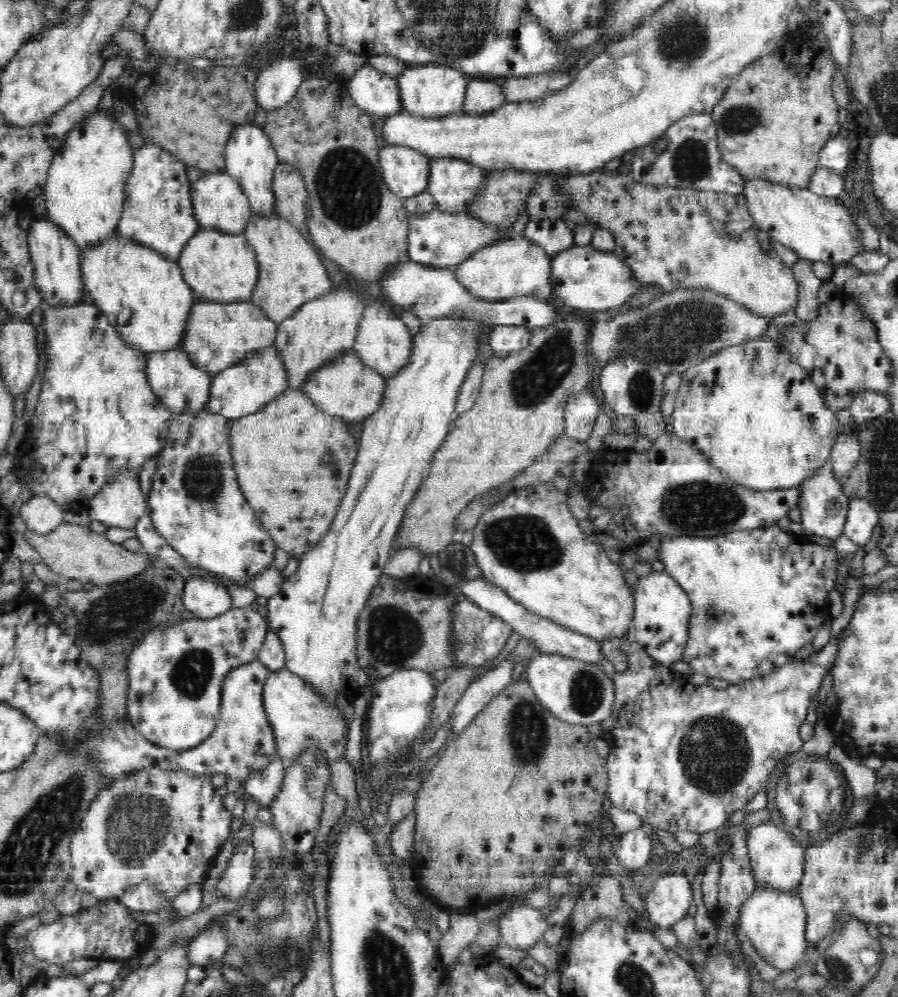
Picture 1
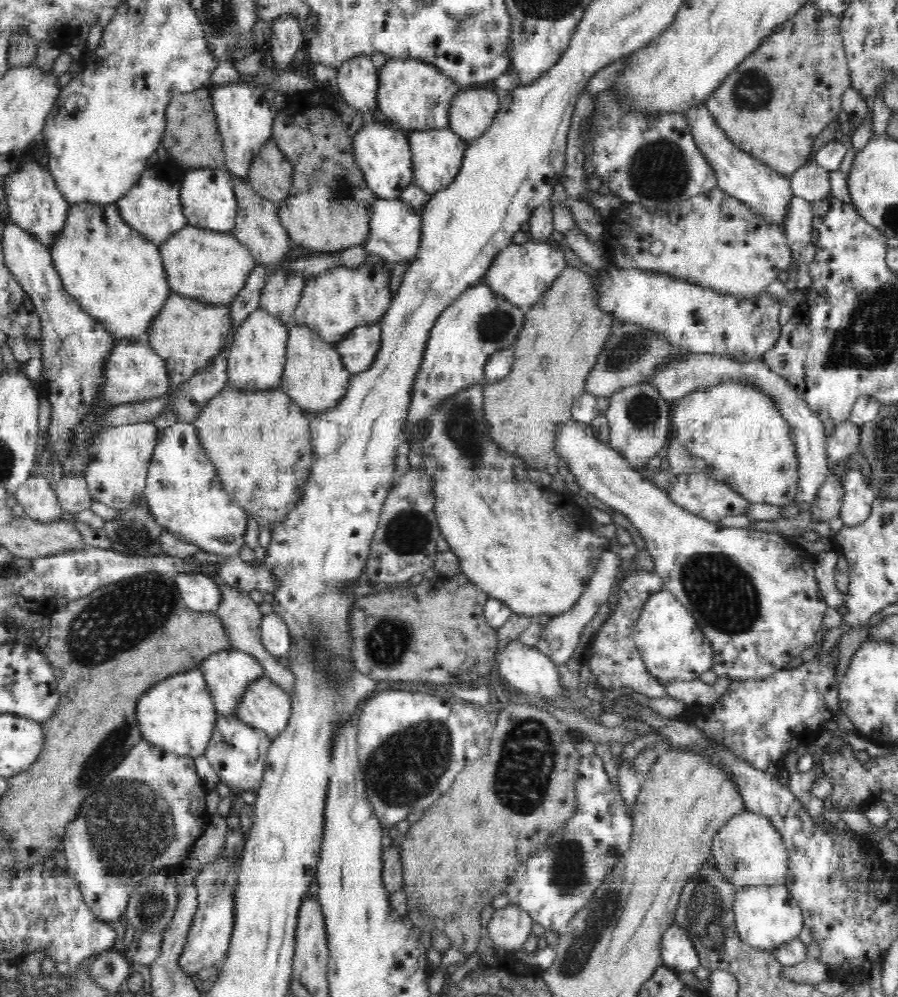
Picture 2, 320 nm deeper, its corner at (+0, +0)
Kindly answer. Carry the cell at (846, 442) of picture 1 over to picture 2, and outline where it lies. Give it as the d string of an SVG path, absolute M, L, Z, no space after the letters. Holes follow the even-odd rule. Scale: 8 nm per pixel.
M829 474L822 484L816 498L816 506L809 517L814 522L829 522L840 516L844 498L844 489L840 483L840 476Z

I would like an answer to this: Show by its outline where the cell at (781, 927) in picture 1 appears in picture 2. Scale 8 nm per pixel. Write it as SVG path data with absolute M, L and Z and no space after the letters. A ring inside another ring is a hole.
M785 884L739 889L735 894L733 911L738 935L756 949L776 950L796 939L804 928L802 909Z

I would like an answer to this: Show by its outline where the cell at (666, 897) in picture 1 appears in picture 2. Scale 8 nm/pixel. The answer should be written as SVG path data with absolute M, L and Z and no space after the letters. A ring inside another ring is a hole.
M675 923L663 933L659 954L661 964L677 974L694 973L696 968L701 966L693 939L688 936L685 928L678 927Z

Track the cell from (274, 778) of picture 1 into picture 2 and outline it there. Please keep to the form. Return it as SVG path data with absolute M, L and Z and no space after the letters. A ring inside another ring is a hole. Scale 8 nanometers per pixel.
M217 716L217 727L214 727L212 739L204 755L214 768L219 780L229 787L237 786L245 791L257 791L261 787L263 772L269 756L269 748L273 742L259 728L252 728L237 719L226 719Z

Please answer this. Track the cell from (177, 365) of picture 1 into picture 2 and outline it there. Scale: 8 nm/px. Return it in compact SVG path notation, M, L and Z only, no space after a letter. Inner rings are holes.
M144 340L118 341L114 347L114 360L110 360L110 388L106 396L119 404L156 399L169 392L170 375L165 360L154 352Z

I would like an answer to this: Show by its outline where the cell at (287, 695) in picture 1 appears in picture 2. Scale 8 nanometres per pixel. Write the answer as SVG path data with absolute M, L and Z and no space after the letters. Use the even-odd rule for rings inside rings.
M263 677L245 693L238 707L237 720L263 730L274 740L289 724L292 699L286 690Z

